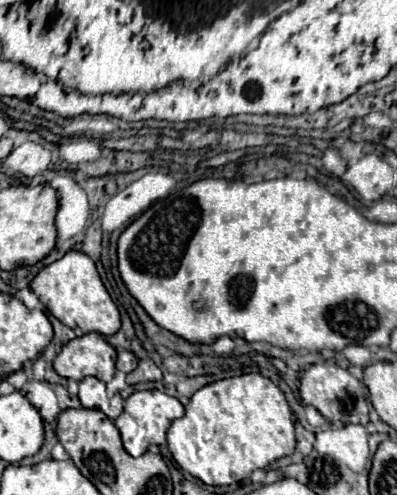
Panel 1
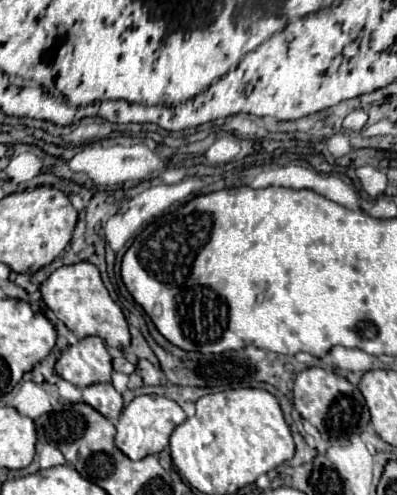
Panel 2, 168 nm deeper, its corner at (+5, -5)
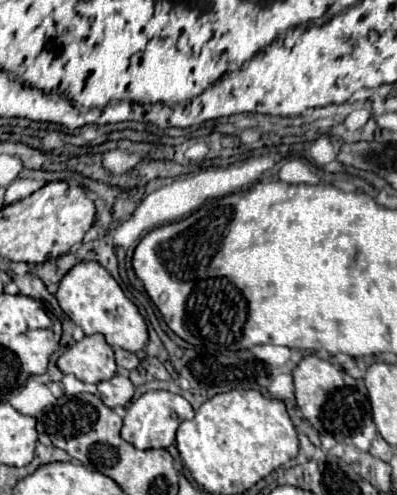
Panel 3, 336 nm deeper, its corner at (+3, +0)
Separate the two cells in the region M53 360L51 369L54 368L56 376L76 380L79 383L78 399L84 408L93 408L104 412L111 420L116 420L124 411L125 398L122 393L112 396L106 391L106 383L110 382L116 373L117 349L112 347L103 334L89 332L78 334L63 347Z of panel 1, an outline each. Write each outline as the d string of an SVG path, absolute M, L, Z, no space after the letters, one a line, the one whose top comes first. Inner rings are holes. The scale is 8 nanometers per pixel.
M98 332L78 334L58 351L51 365L56 376L78 383L84 378L94 377L107 383L117 371L117 349Z
M84 378L79 383L77 397L80 399L82 407L100 410L111 420L116 420L124 411L125 398L122 393L112 396L106 390L106 383L98 378Z

